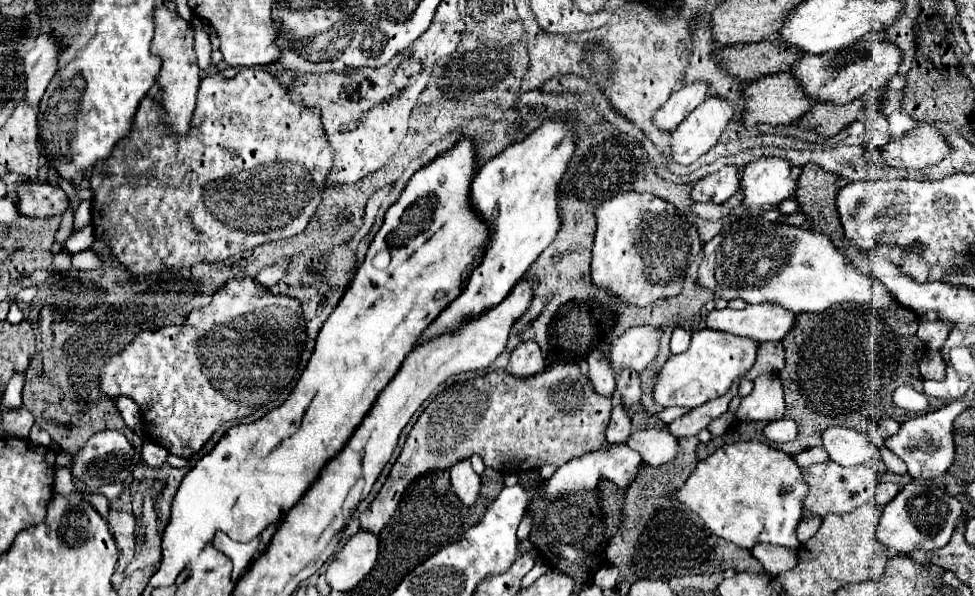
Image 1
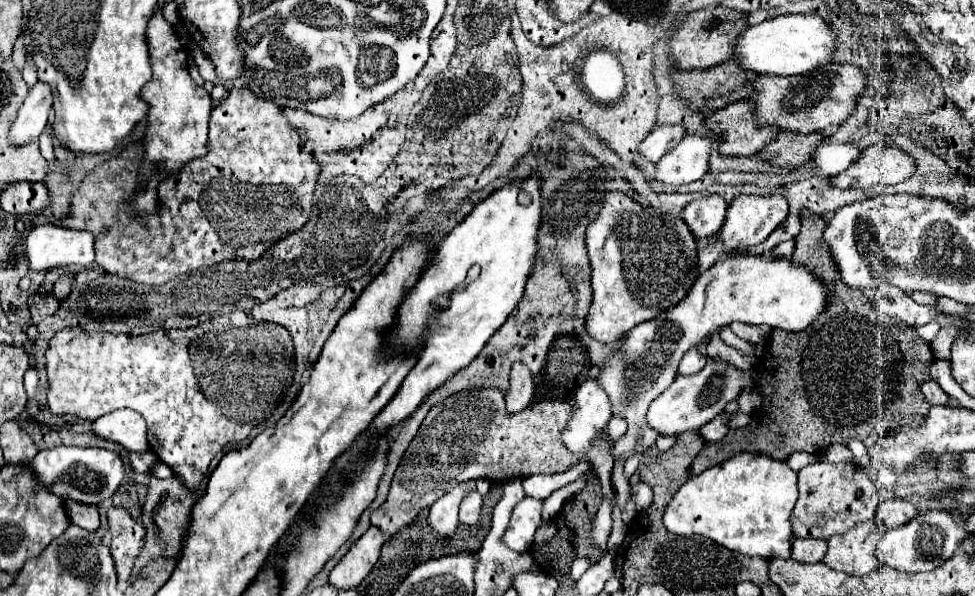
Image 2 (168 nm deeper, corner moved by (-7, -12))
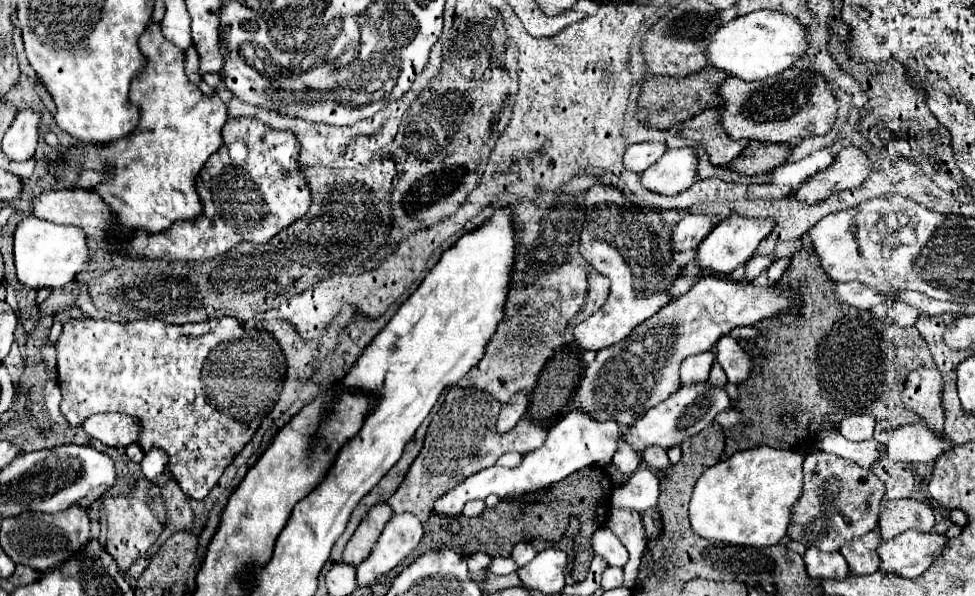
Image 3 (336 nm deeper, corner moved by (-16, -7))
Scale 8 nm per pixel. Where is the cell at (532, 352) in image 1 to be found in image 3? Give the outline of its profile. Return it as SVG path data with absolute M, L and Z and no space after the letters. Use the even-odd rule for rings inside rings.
M514 393L498 415L498 431L502 433L510 431L524 417L526 409L528 409L528 397L524 393Z

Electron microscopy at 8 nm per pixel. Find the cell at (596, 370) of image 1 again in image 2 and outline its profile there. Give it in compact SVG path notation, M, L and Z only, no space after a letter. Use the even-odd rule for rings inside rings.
M613 416L609 426L607 426L607 434L609 434L611 442L617 442L625 434L625 430L627 430L627 422L623 422L623 418L615 418Z

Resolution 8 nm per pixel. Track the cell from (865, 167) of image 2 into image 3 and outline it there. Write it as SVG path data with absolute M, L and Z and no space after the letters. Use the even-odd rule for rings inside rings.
M846 147L838 153L836 161L830 167L816 173L798 191L794 191L794 197L806 203L822 201L832 193L860 187L870 177L872 169L874 169L874 163L870 161L864 149Z

